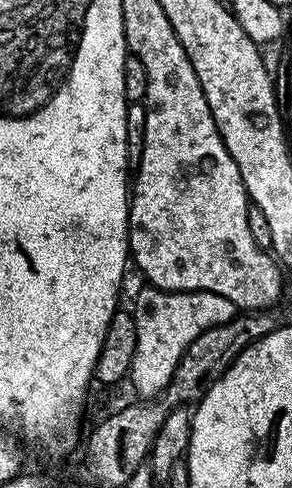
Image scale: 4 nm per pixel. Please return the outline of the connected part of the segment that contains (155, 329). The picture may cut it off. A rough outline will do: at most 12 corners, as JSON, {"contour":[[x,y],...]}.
{"contour":[[144,286],[128,377],[137,399],[169,386],[190,344],[236,317],[218,293]]}

